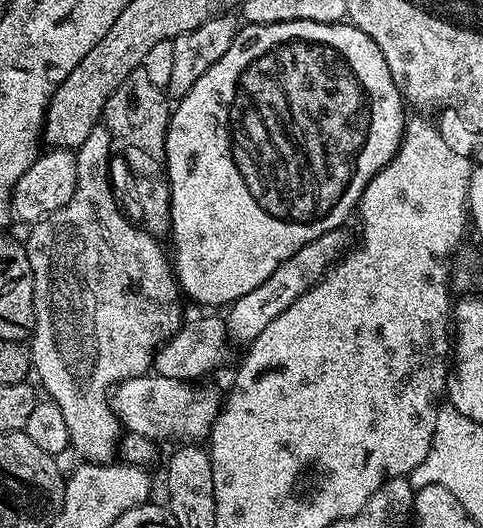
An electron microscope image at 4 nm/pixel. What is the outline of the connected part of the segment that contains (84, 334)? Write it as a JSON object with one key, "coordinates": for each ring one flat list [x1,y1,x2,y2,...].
{"coordinates":[[98,126,87,134,87,139,76,149,77,153,77,181,75,182,75,194,71,194,71,202,59,210,55,210,50,216,32,225,28,229,29,240,24,241,25,253,31,262,33,271,33,281,35,282,35,310,37,311,37,321,33,327,31,337,31,355,33,357,33,368,35,376,41,379,40,387,45,387,44,395,63,410,63,418,67,421,69,431,69,443,72,451,81,455,82,461,90,464,107,464,118,455,119,441,123,435,121,419,117,417,111,403,111,393,117,385,122,384,127,378,144,376,153,367,153,358,157,354,158,348,165,344,176,334,183,323,181,317,181,300,183,293,178,285,174,269,171,267,170,257,161,250,158,239,145,231,144,227,132,224,127,217,121,213,121,208,117,205,117,200,113,197,113,184,109,181,109,155,114,155,113,136,109,129]]}

